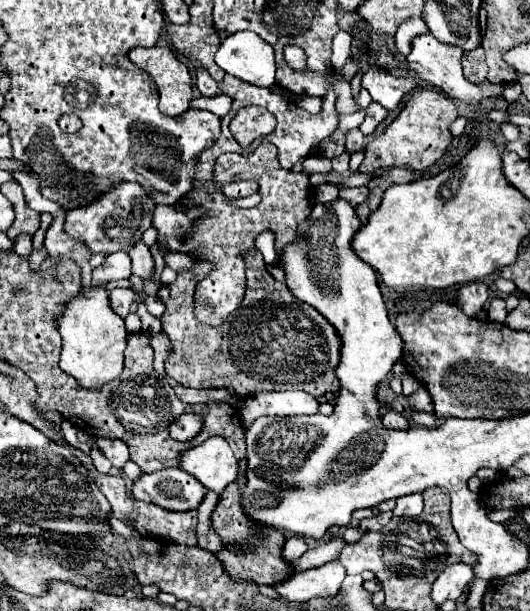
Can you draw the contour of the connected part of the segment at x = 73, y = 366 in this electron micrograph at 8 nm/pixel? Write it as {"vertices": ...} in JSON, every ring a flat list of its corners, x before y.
{"vertices":[[104,286,80,288,80,292,66,302,64,312,56,318,56,328,62,336,60,368,74,376,80,386,96,388,122,374,126,328,124,320,112,310,108,290]]}

